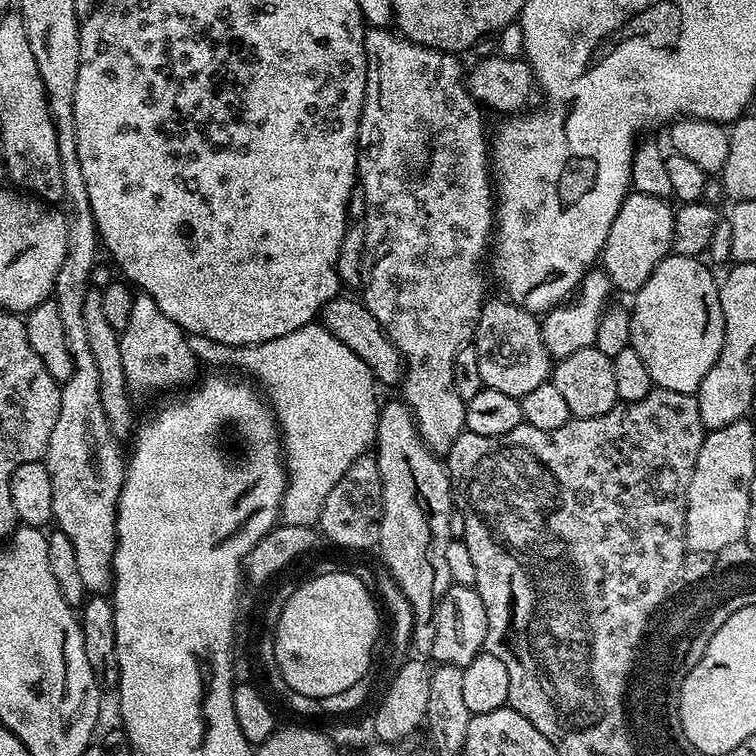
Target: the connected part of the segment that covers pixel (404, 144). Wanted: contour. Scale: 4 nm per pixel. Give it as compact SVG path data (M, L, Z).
M371 26L365 27L364 30L364 53L368 59L366 94L356 135L358 184L365 196L366 234L364 250L360 254L360 279L362 289L364 288L362 303L377 319L381 330L403 357L402 400L412 412L421 439L432 453L447 454L450 446L454 446L461 432L465 431L466 400L456 379L456 355L473 339L480 309L483 308L486 299L484 276L480 273L480 259L483 256L485 259L486 249L494 232L494 184L490 179L490 144L486 139L486 132L484 136L484 120L480 117L481 105L476 103L476 99L467 90L466 72L463 67L460 69L459 55L415 44L413 40L405 40L403 36L388 28Z

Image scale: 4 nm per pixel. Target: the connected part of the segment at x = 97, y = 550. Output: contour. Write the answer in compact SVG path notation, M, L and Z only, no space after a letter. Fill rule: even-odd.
M80 342L74 348L74 367L70 378L63 381L60 389L58 422L54 422L54 430L50 430L50 442L44 451L42 463L48 468L50 486L54 489L52 519L55 527L65 532L74 546L82 586L88 594L104 594L112 586L112 559L116 553L116 504L120 501L120 491L124 488L125 470L122 456L120 460L116 447L117 441L106 422L106 413L102 410L98 366L88 351L87 343Z

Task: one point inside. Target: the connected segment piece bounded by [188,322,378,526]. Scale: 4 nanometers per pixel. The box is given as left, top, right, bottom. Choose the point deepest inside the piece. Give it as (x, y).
(321, 393)

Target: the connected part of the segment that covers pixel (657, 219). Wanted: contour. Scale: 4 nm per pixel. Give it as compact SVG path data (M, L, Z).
M629 191L628 197L622 202L614 224L610 226L610 234L606 234L602 253L602 270L610 278L613 289L617 293L636 291L654 274L658 262L662 262L672 252L674 238L673 205L668 200L654 198L650 194Z

